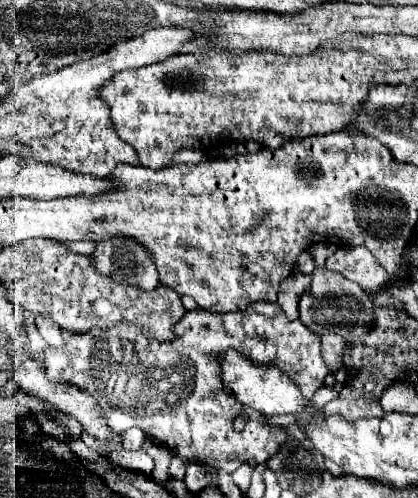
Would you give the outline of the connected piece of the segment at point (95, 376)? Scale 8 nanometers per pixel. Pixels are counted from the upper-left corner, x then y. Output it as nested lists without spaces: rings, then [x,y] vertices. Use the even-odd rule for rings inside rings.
[[[254,304],[250,312],[226,314],[214,314],[202,308],[188,310],[172,326],[172,334],[172,340],[158,342],[134,322],[120,322],[108,334],[66,332],[64,346],[44,350],[46,374],[50,380],[72,382],[90,392],[98,400],[106,424],[116,434],[136,426],[166,444],[176,456],[228,474],[244,462],[260,464],[272,458],[286,440],[286,428],[274,426],[270,431],[263,431],[263,416],[260,416],[257,422],[250,419],[242,432],[234,430],[234,416],[240,414],[242,404],[224,390],[220,354],[236,350],[246,358],[250,356],[256,366],[278,366],[308,400],[324,384],[328,374],[320,354],[320,336],[310,332],[300,320],[290,322],[278,304]],[[116,346],[120,346],[118,364],[122,366],[118,388]],[[76,368],[80,376],[72,376]],[[104,374],[108,382],[104,382]],[[116,406],[122,412],[116,412]]]

